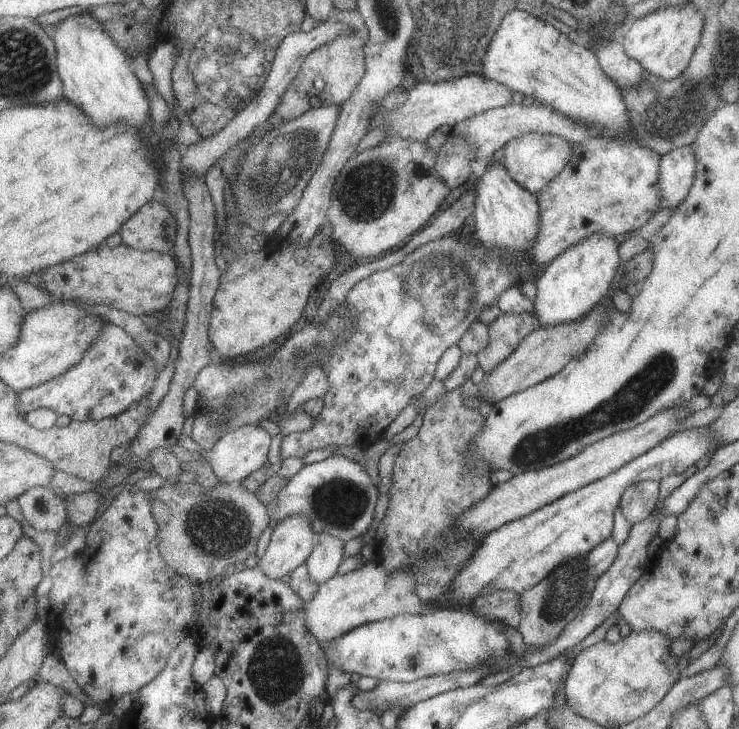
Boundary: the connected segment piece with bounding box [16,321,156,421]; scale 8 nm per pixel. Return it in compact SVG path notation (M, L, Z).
M103 321L101 323L101 334L83 352L81 360L77 360L75 366L67 368L65 372L43 384L16 393L17 412L24 416L31 410L47 408L53 410L58 416L68 416L71 421L99 421L103 420L103 418L117 416L127 410L131 404L139 402L141 398L145 398L150 394L155 382L155 371L154 362L143 352L141 347L135 344L131 336L128 336L121 328L108 321Z

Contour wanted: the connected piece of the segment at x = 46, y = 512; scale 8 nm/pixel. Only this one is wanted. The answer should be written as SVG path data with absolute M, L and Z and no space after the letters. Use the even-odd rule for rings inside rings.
M33 486L17 499L23 519L38 532L55 532L65 524L66 502L48 487Z

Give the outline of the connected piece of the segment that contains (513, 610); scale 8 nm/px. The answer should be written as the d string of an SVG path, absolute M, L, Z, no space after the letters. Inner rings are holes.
M495 590L491 594L477 596L471 604L477 615L496 618L497 621L517 629L520 618L519 595L513 590Z

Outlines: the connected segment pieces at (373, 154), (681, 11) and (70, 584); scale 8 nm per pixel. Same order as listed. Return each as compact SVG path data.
M393 136L388 141L383 140L373 148L350 157L337 174L331 190L331 203L326 219L331 225L329 238L332 242L337 242L348 254L362 260L375 258L393 246L401 246L413 232L422 228L438 212L439 204L450 192L433 170L436 154L426 142Z
M693 4L668 5L649 12L643 18L632 20L620 35L619 42L624 54L635 60L640 68L661 80L680 76L689 63L689 58L699 43L703 28L703 14Z
M125 486L125 488L123 488L123 490L121 490L121 492L119 492L119 494L117 494L117 496L113 498L113 500L111 500L111 504L109 504L109 507L103 512L103 514L101 514L101 516L97 516L97 518L95 518L95 520L90 523L91 525L89 526L89 530L87 530L87 536L85 536L85 547L81 551L75 554L71 554L71 556L67 556L63 560L55 562L55 564L51 566L51 570L48 575L49 578L51 578L51 589L46 595L49 601L52 602L49 609L49 630L51 630L50 649L56 651L57 658L61 660L61 663L69 672L71 678L73 678L73 681L77 684L77 686L79 686L79 688L81 688L81 692L85 692L85 696L87 696L89 700L95 700L97 704L101 704L101 702L103 702L104 704L109 704L117 701L125 693L133 693L135 692L135 690L139 690L141 686L147 684L149 680L153 680L153 676L157 676L157 674L159 674L159 672L161 672L161 670L165 668L165 662L167 661L169 652L171 652L171 650L173 650L173 648L175 648L175 646L177 646L177 644L181 642L181 638L183 638L183 636L188 636L192 632L195 621L197 620L197 615L199 614L200 610L200 606L193 602L193 596L195 596L195 592L198 592L200 590L200 586L203 585L199 584L199 587L197 587L195 586L195 584L193 584L193 586L191 586L191 581L189 579L183 578L183 576L179 576L179 574L177 574L175 570L171 570L171 568L169 568L169 566L167 566L167 564L163 562L163 558L161 558L157 550L157 526L152 516L151 498L149 498L149 496L151 496L151 494L149 494L149 491L133 490L133 492L131 492L131 486Z

